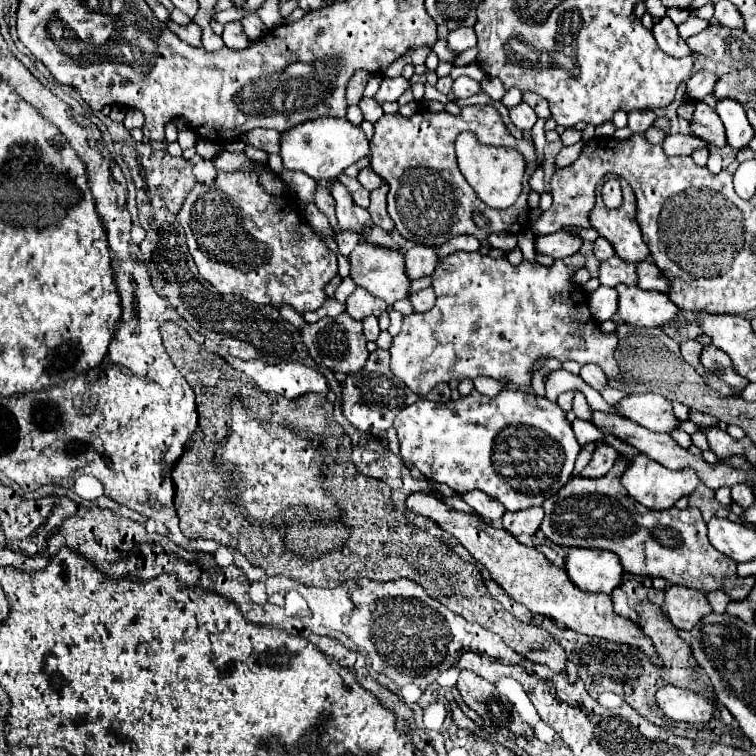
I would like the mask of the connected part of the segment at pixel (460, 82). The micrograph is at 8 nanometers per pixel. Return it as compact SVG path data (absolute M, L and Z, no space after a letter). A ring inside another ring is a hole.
M458 77L452 85L452 93L456 95L456 99L460 97L470 97L470 95L476 95L480 93L480 83L470 79L470 77Z

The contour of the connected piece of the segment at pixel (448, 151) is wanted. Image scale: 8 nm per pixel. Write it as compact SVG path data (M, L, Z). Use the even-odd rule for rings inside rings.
M470 105L462 107L458 115L446 111L432 113L420 109L412 117L402 117L400 113L384 115L374 125L374 137L370 139L370 167L388 183L388 213L390 217L402 217L402 237L428 247L440 247L452 237L474 235L478 241L488 239L492 233L518 235L530 225L530 207L526 197L530 193L528 179L538 169L536 147L530 135L514 139L504 127L500 113L492 105ZM462 131L474 131L486 145L506 145L516 147L526 159L526 177L518 201L508 209L492 209L478 199L474 189L468 185L458 169L454 139ZM472 211L480 211L490 217L490 227L478 229L472 223Z

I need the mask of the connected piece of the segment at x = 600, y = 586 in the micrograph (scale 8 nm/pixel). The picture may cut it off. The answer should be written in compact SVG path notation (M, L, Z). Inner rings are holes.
M570 549L566 557L566 573L582 591L612 593L624 583L624 569L612 551Z

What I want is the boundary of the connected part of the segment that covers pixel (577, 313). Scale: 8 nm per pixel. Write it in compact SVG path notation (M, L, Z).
M456 251L448 255L442 263L438 263L432 275L432 287L436 291L434 309L404 317L402 331L392 341L392 373L402 379L414 393L420 395L428 393L440 381L462 381L466 377L476 379L480 375L492 377L496 381L508 379L516 385L530 385L530 375L538 357L556 357L560 361L574 359L580 365L596 363L604 369L606 377L616 377L616 333L604 335L598 329L596 321L590 317L586 293L582 293L582 287L570 283L570 277L578 267L584 267L584 257L578 253L554 261L552 267L530 261L522 261L520 265L512 267L506 259L496 261L488 255L466 251Z

